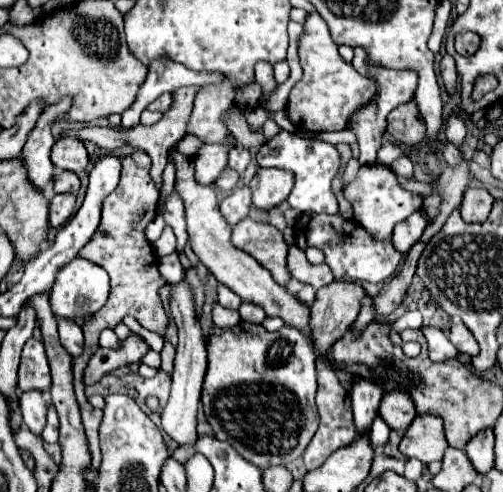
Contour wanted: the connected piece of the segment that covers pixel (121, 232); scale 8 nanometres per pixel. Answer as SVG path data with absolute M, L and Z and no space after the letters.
M134 151L132 155L126 155L122 159L120 183L104 199L100 227L98 227L96 235L92 237L92 241L88 241L78 253L82 259L88 259L88 261L100 265L102 269L106 269L106 273L110 275L110 287L112 287L108 303L104 305L104 309L100 309L100 313L96 313L92 319L88 319L84 323L84 327L82 327L84 337L86 337L84 353L74 359L74 367L72 367L74 369L76 399L80 403L82 423L92 457L91 465L96 470L97 476L102 459L99 427L102 422L103 411L94 408L86 400L82 373L84 373L84 367L86 367L88 359L98 349L98 335L106 327L116 327L122 321L122 317L126 317L126 315L132 315L148 331L164 333L164 329L166 329L166 313L164 313L164 307L162 307L162 301L160 301L160 295L158 295L158 289L164 285L164 281L158 273L156 255L154 255L150 243L144 237L146 225L158 213L158 199L160 199L160 193L158 193L152 177L148 175L148 171L150 171L150 157L144 151Z

